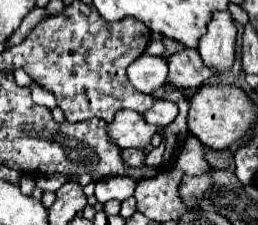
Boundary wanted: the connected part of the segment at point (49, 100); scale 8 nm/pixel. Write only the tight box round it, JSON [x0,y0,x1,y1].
[32,84,56,108]

